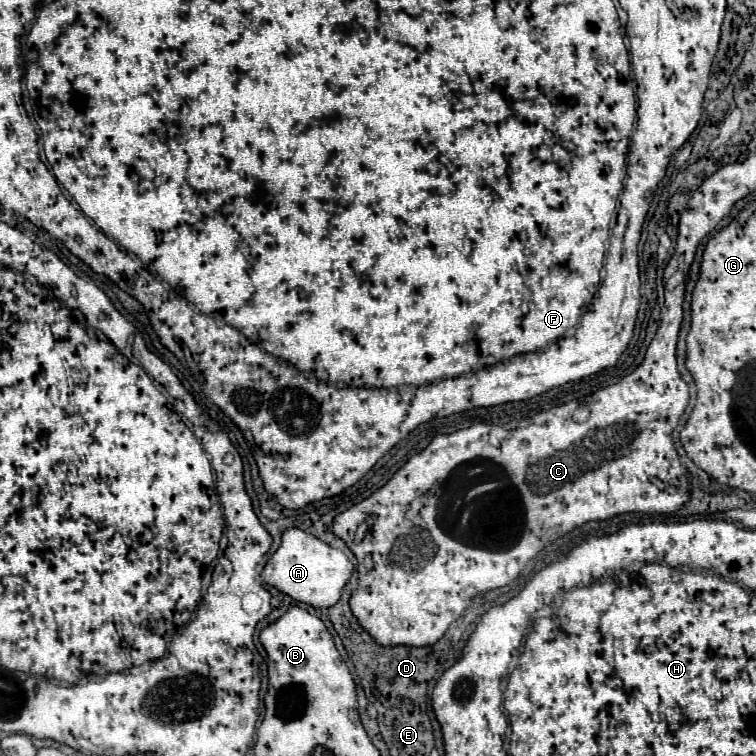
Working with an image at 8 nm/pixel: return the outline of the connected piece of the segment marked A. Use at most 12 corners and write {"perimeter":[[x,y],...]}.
{"perimeter":[[300,528],[282,534],[262,578],[300,604],[330,608],[354,566]]}

